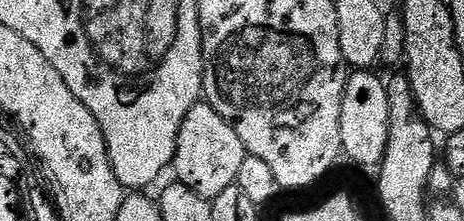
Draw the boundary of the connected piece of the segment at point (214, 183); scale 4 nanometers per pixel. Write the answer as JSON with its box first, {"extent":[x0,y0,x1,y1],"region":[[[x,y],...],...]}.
{"extent":[172,100,247,200],"region":[[[199,100],[191,108],[188,116],[184,116],[184,124],[176,140],[176,152],[172,163],[172,174],[177,181],[182,182],[192,192],[202,198],[212,200],[224,192],[224,188],[235,185],[238,181],[240,164],[244,164],[247,152],[240,136],[236,136],[224,116],[216,112],[209,102]]]}

